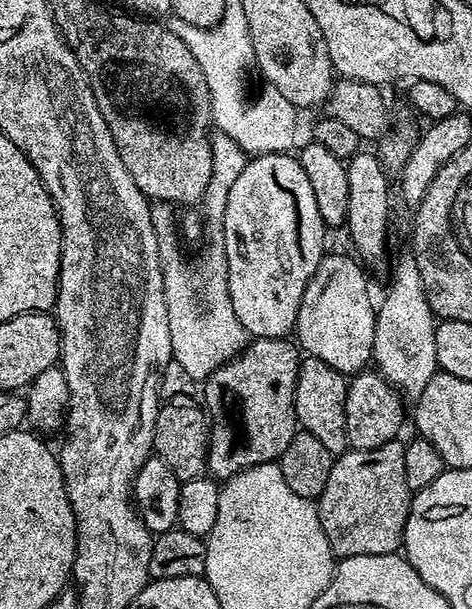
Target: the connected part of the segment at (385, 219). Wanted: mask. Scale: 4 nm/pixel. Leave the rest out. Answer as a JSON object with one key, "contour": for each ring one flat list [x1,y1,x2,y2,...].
{"contour":[[362,151,345,165,347,175,347,230,352,252,362,266,381,273,385,269,385,256,389,253,389,178,376,152]]}

